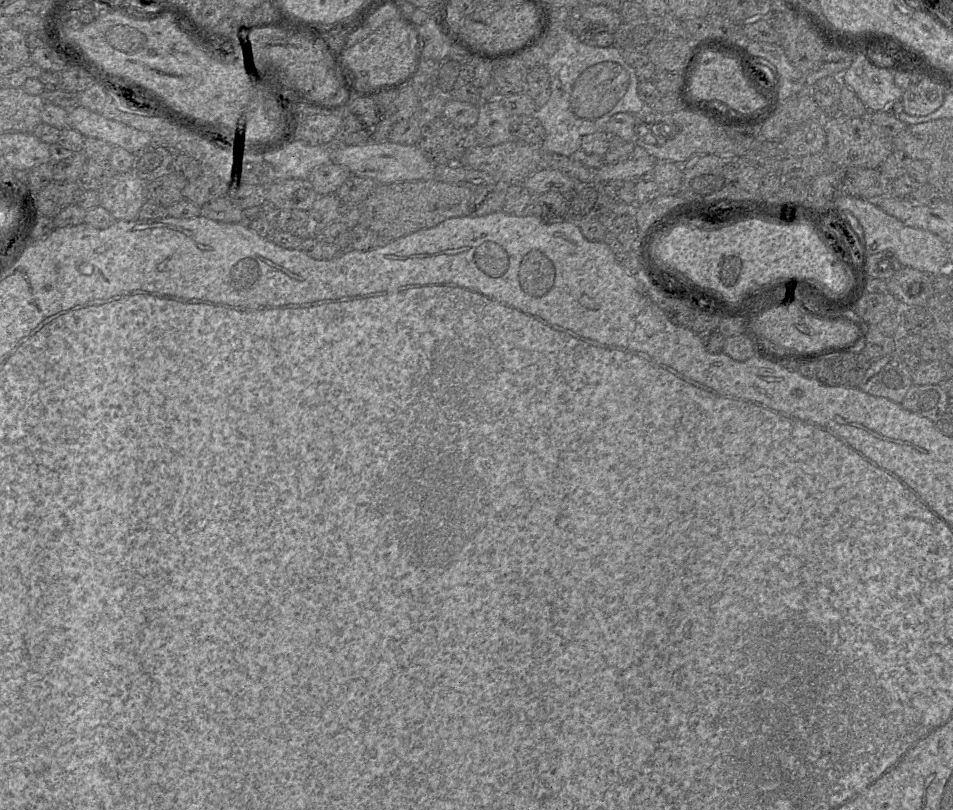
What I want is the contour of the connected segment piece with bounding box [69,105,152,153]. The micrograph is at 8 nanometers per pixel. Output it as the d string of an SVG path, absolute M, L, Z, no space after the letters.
M81 105L69 109L69 126L85 137L104 140L132 153L152 142L152 137L147 132L109 119Z

